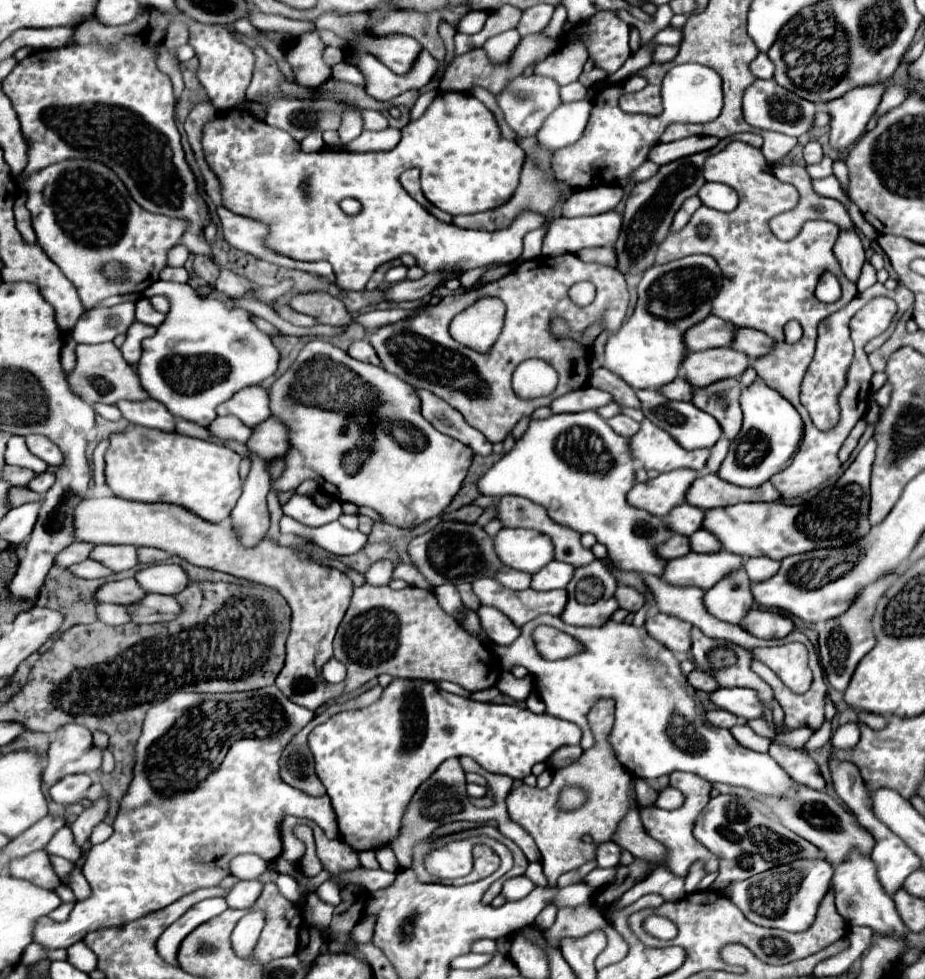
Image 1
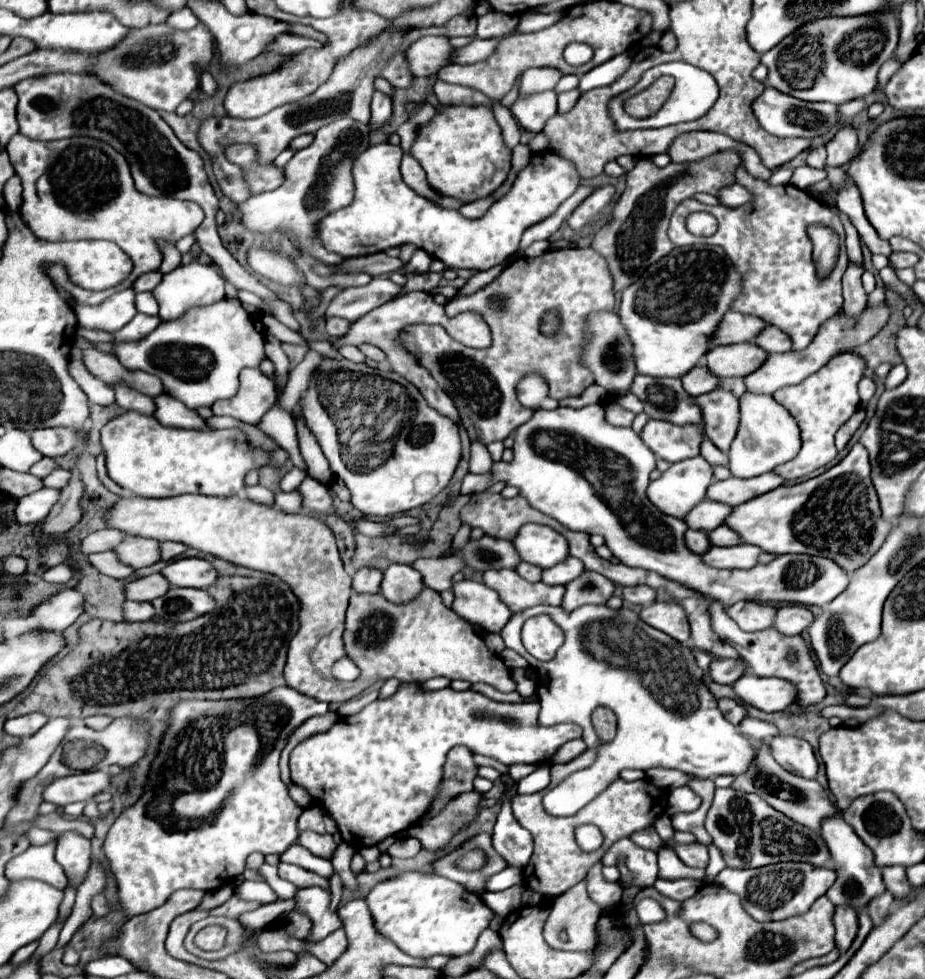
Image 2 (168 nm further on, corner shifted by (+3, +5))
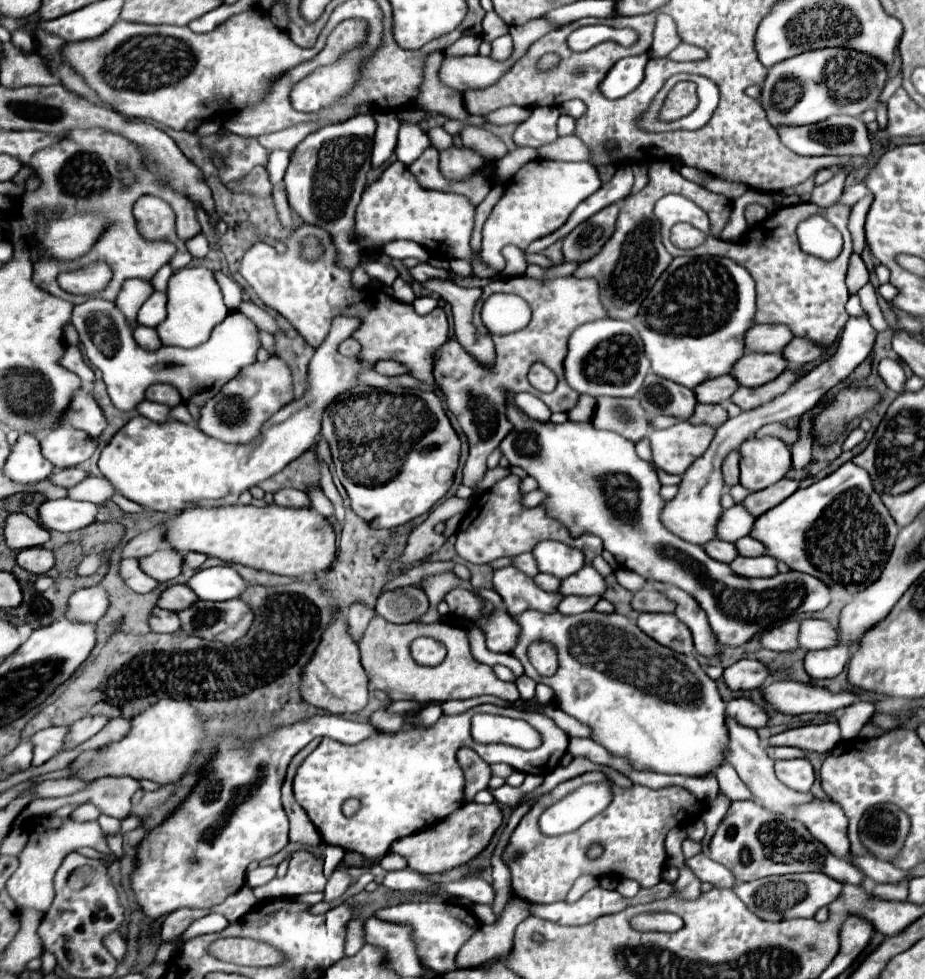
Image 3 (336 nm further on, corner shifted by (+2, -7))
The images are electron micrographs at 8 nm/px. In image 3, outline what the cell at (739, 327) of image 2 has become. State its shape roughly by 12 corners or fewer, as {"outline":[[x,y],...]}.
{"outline":[[756,324],[746,352],[782,352],[792,338],[784,324]]}

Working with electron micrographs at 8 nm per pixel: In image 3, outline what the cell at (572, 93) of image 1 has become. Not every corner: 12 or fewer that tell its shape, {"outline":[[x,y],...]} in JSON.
{"outline":[[562,114],[558,118],[560,136],[574,134],[576,120]]}

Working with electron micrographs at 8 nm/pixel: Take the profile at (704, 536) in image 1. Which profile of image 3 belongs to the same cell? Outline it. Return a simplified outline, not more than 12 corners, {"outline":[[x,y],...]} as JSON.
{"outline":[[746,536],[738,544],[742,556],[766,554],[762,542]]}

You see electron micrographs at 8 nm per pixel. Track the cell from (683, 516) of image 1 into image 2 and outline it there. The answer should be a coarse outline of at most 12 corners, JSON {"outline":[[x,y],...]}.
{"outline":[[703,500],[685,516],[693,530],[721,526],[731,506]]}

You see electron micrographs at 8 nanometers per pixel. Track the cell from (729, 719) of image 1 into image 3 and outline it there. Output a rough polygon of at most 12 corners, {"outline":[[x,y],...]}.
{"outline":[[748,698],[730,700],[726,714],[750,728],[770,720],[764,706]]}

